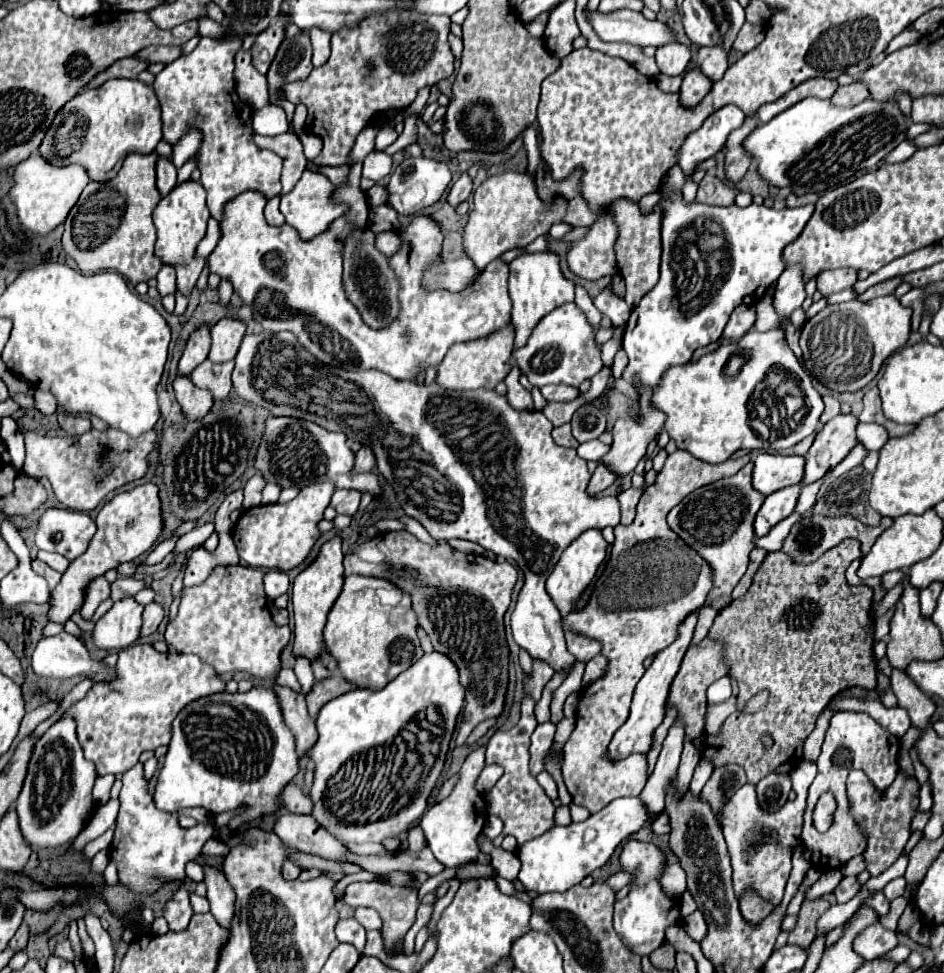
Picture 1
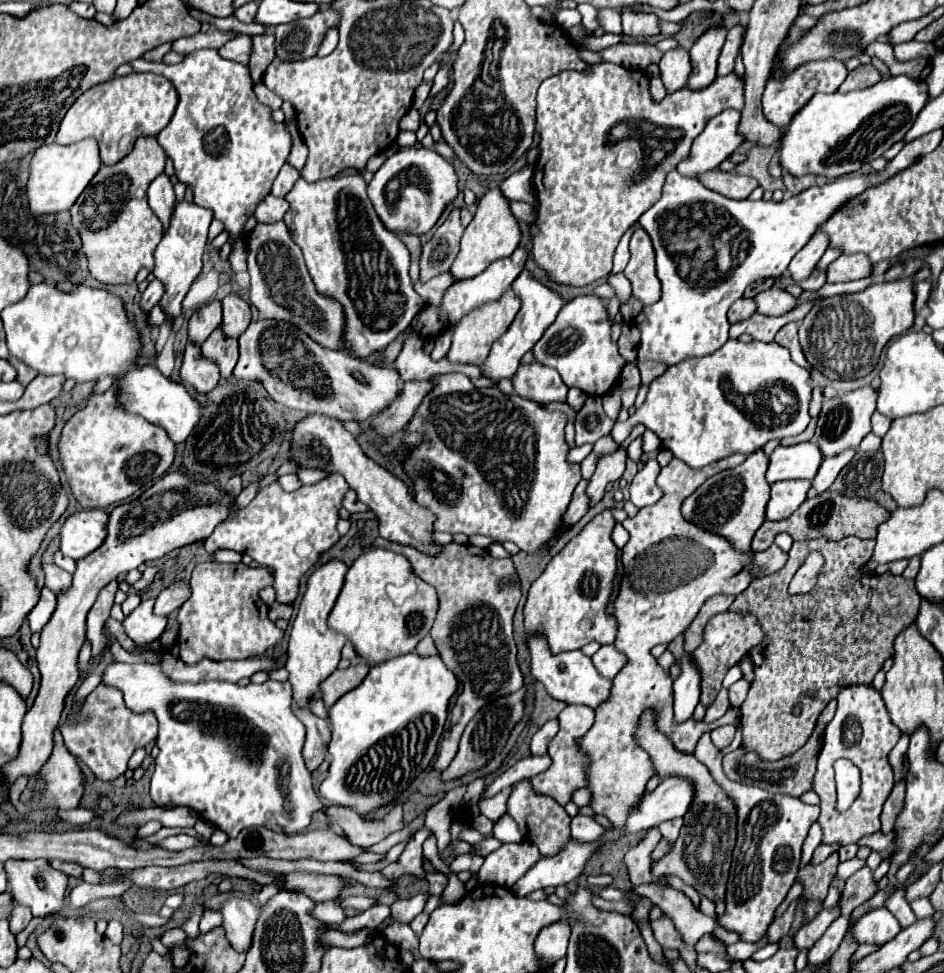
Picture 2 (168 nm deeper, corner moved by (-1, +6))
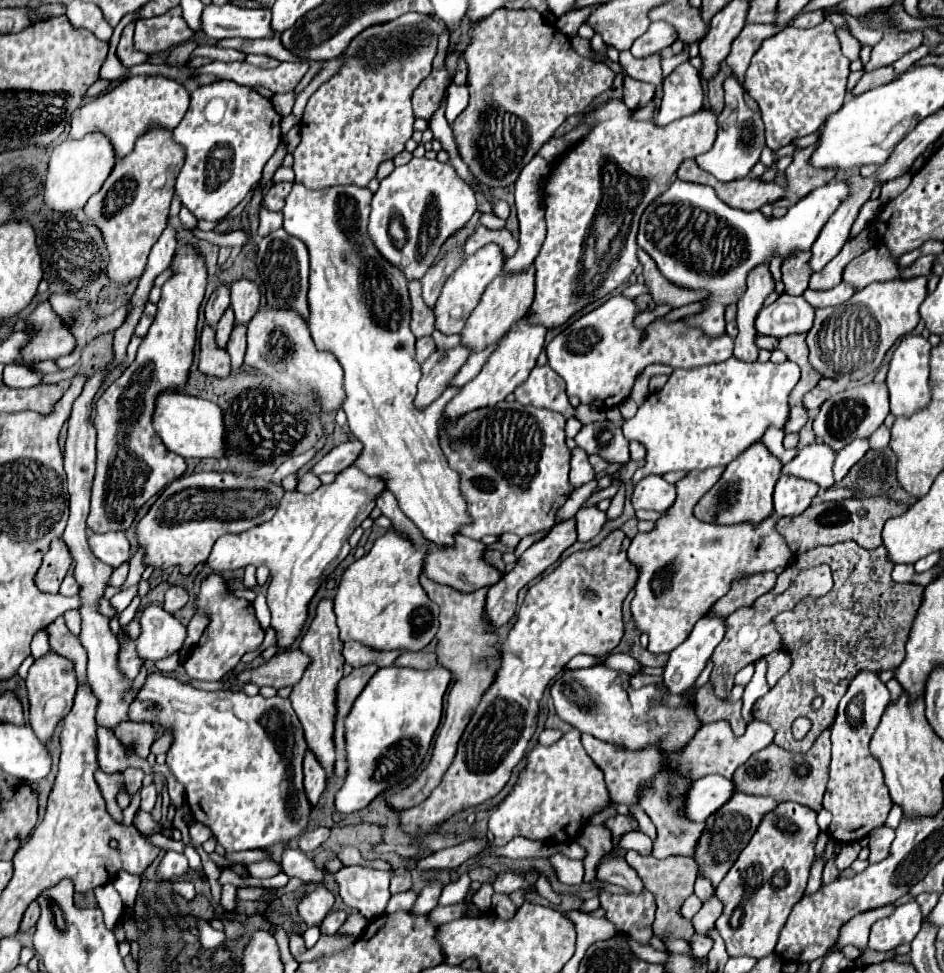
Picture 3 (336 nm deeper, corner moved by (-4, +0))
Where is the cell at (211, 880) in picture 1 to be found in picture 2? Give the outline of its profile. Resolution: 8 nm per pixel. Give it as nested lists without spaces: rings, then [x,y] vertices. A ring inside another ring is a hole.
[[[233,897],[223,903],[221,913],[227,941],[231,943],[231,947],[235,947],[235,951],[247,953],[255,931],[255,921],[259,919],[259,907],[249,899]]]

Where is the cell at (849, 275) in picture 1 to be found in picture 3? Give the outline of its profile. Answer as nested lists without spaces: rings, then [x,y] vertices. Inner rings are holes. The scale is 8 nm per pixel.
[[[876,245],[862,253],[860,257],[852,259],[842,273],[842,281],[854,285],[856,291],[874,283],[874,281],[890,281],[898,277],[896,259],[888,257],[888,251],[882,245]]]

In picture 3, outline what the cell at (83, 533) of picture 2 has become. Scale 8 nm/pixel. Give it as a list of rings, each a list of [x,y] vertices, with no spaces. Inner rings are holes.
[[[122,531],[110,533],[92,533],[88,537],[90,551],[106,565],[118,567],[130,559],[130,541]]]

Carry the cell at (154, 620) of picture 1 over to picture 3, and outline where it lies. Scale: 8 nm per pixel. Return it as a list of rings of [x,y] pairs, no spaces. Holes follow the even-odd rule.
[[[172,585],[168,591],[166,591],[166,599],[164,599],[164,609],[168,613],[176,613],[178,609],[182,609],[186,603],[188,603],[190,595],[184,587],[178,587],[178,585]]]

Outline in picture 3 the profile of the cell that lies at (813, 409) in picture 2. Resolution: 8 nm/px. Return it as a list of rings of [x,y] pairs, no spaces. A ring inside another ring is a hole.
[[[796,405],[796,407],[790,409],[790,419],[788,419],[784,431],[786,431],[786,433],[798,433],[798,431],[806,425],[808,419],[810,419],[808,409],[806,409],[804,405]]]

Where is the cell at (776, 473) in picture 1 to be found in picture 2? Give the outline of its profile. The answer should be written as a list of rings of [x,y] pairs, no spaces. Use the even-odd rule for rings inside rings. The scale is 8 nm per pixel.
[[[813,441],[797,443],[791,447],[777,447],[769,457],[767,481],[783,481],[783,479],[813,479],[823,461],[823,455]]]

